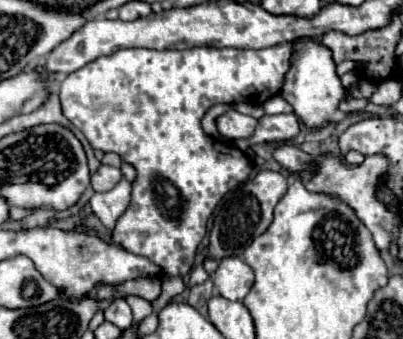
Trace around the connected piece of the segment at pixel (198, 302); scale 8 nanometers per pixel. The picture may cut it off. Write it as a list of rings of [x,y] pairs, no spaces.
[[[208,278],[204,284],[198,284],[198,286],[192,286],[190,288],[190,298],[188,298],[188,304],[192,308],[196,308],[202,316],[206,316],[206,304],[208,300],[212,298],[212,280]]]

